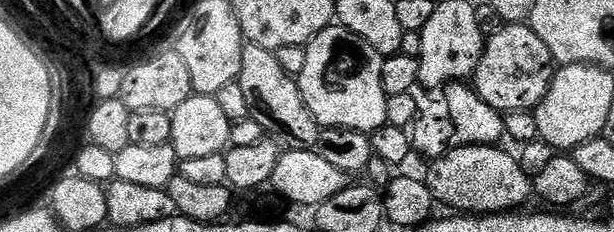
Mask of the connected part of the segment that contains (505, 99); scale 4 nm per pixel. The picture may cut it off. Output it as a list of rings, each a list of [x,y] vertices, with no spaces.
[[[511,23],[497,27],[486,38],[481,60],[476,73],[471,77],[471,83],[479,97],[499,112],[533,111],[543,101],[554,74],[555,64],[551,53],[547,45],[539,41],[533,28],[525,23]]]

